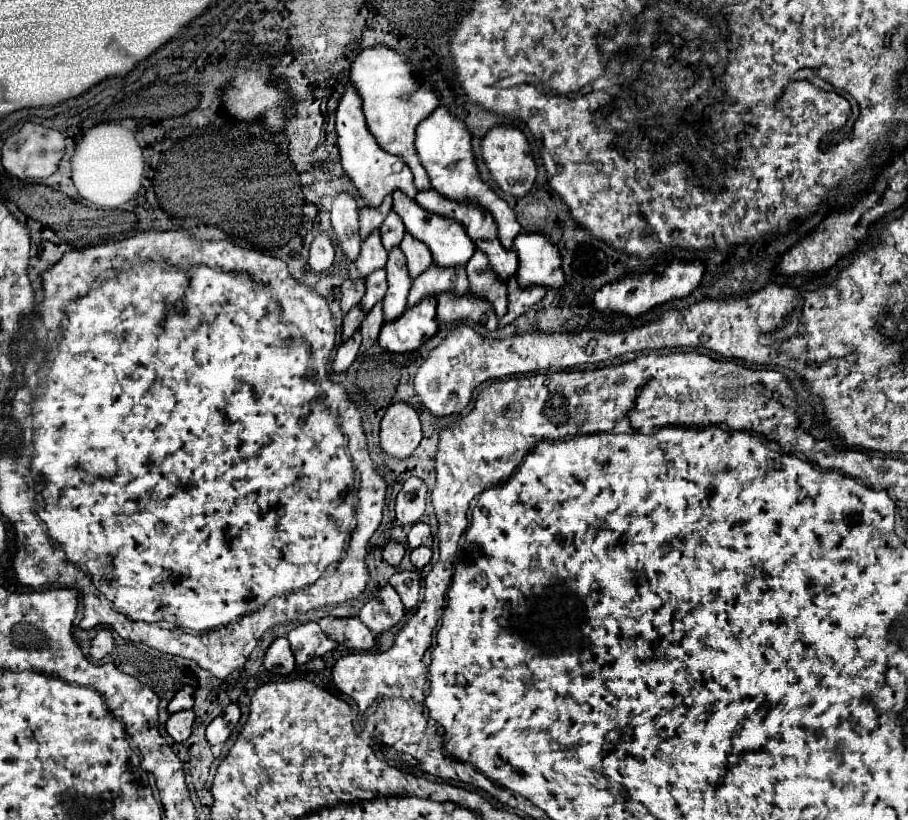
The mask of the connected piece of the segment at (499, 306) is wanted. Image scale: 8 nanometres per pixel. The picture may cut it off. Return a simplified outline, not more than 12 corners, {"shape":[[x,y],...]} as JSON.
{"shape":[[484,251],[466,263],[470,291],[488,295],[496,315],[508,309],[506,281],[492,273]]}

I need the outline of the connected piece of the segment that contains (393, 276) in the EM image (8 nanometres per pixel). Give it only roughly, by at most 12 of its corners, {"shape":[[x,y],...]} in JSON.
{"shape":[[400,247],[388,253],[384,317],[404,313],[412,277]]}

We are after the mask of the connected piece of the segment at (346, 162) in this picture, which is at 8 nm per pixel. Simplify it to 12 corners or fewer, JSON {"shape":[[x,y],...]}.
{"shape":[[352,83],[336,109],[342,167],[368,205],[416,197],[404,159],[368,131]]}

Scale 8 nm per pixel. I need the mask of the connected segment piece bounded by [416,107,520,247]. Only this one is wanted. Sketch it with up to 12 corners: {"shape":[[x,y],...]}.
{"shape":[[446,107],[416,127],[416,151],[432,187],[474,201],[512,247],[514,209],[482,179],[472,133]]}

